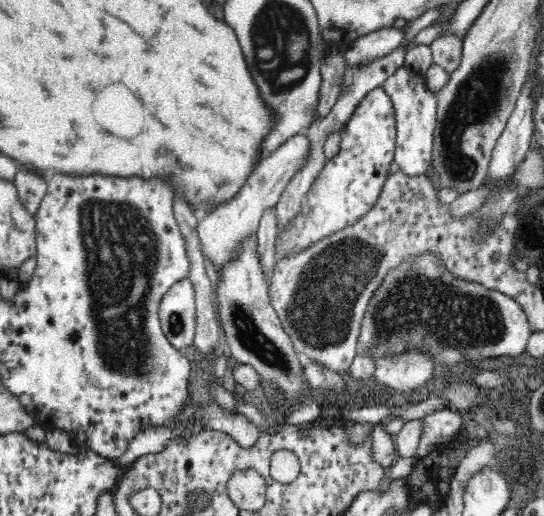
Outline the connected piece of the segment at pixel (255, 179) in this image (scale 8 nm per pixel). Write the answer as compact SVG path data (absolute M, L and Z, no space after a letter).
M305 133L296 134L290 137L266 156L257 165L257 168L246 180L243 188L228 201L227 204L216 209L216 213L202 216L198 223L198 234L204 255L212 261L212 265L217 271L218 281L222 271L234 263L235 259L241 254L244 243L256 235L260 221L268 209L275 208L279 203L283 191L287 188L292 176L304 167L311 156L311 143Z

